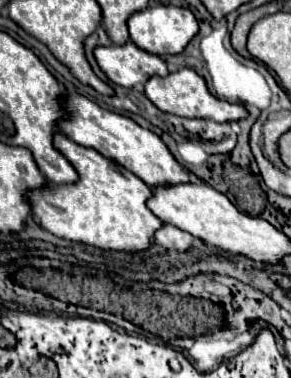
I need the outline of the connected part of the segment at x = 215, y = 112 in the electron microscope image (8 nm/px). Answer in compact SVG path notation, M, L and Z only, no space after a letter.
M183 67L175 73L169 73L165 79L161 77L151 77L145 83L145 97L161 111L179 115L179 117L201 117L201 119L213 119L217 123L227 123L227 121L239 121L247 117L247 111L243 105L229 103L223 99L217 99L209 93L205 81L189 67Z

